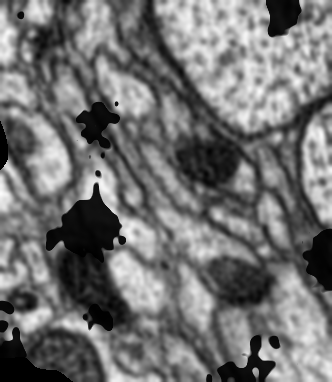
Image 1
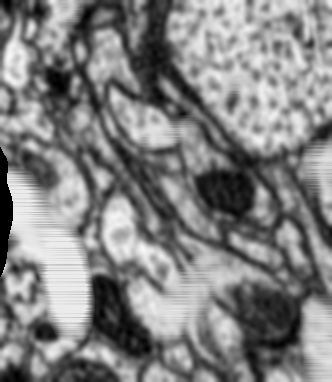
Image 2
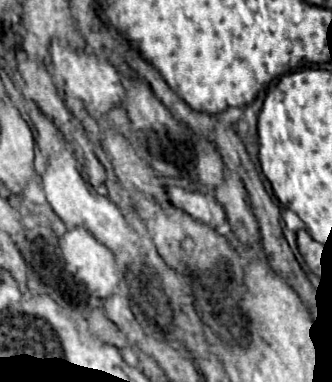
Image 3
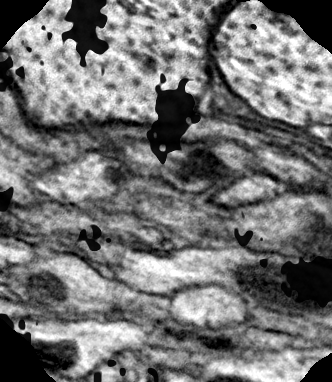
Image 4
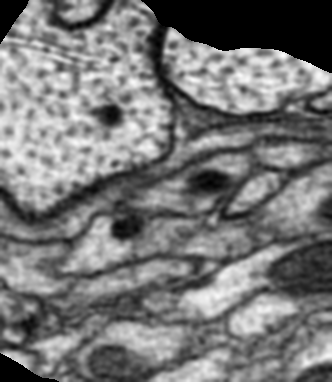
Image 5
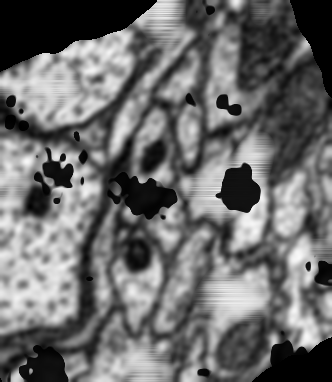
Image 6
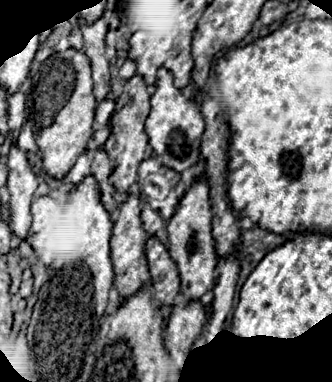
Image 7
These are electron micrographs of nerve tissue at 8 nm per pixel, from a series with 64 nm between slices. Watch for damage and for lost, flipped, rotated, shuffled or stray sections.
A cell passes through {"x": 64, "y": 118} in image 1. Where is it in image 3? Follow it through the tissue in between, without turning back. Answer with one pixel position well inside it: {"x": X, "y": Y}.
{"x": 49, "y": 140}

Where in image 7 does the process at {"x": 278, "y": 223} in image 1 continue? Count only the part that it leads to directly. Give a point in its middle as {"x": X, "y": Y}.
{"x": 185, "y": 326}

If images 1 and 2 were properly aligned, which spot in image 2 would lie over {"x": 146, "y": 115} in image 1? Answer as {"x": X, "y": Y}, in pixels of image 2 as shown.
{"x": 162, "y": 141}

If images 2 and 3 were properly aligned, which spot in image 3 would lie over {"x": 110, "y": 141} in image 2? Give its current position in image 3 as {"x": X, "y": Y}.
{"x": 54, "y": 91}

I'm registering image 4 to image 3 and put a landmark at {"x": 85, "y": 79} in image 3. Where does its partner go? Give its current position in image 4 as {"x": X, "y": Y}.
{"x": 76, "y": 179}

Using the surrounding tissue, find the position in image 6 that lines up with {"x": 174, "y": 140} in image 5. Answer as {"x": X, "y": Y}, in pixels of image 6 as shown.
{"x": 97, "y": 163}

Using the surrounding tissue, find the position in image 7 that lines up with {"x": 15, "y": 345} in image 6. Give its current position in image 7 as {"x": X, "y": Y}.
{"x": 274, "y": 21}

